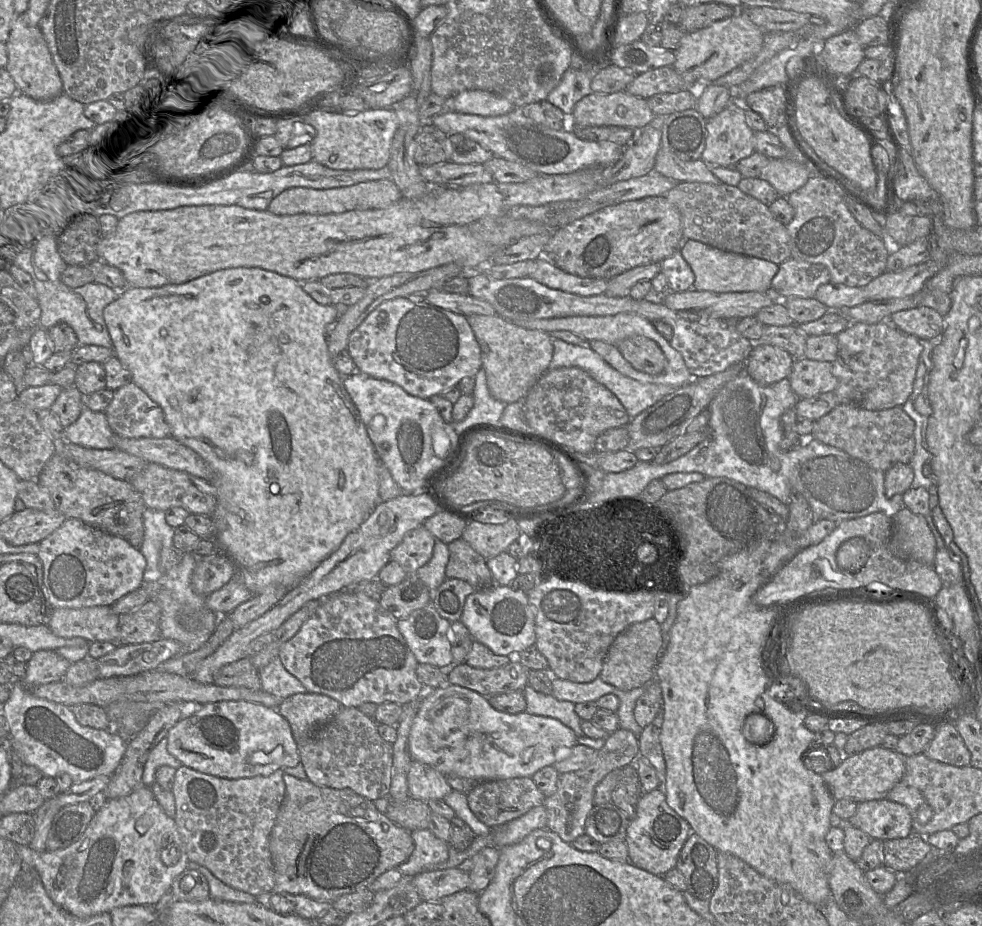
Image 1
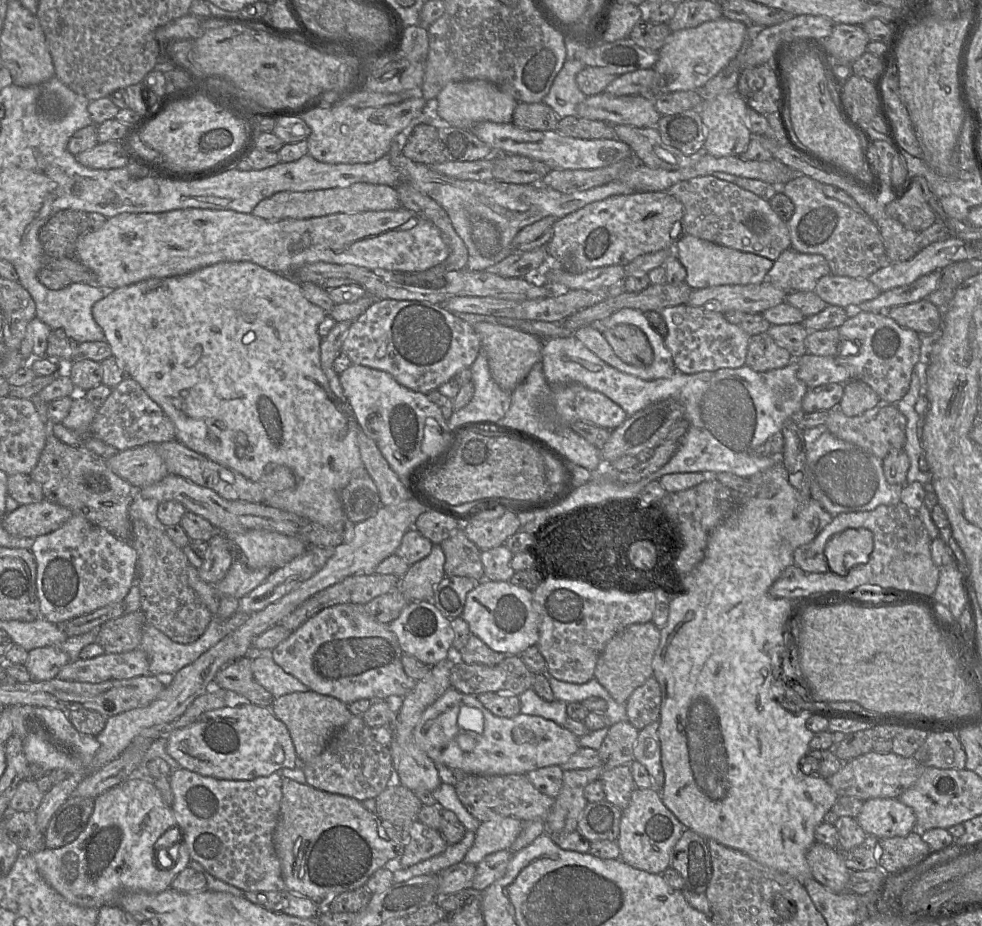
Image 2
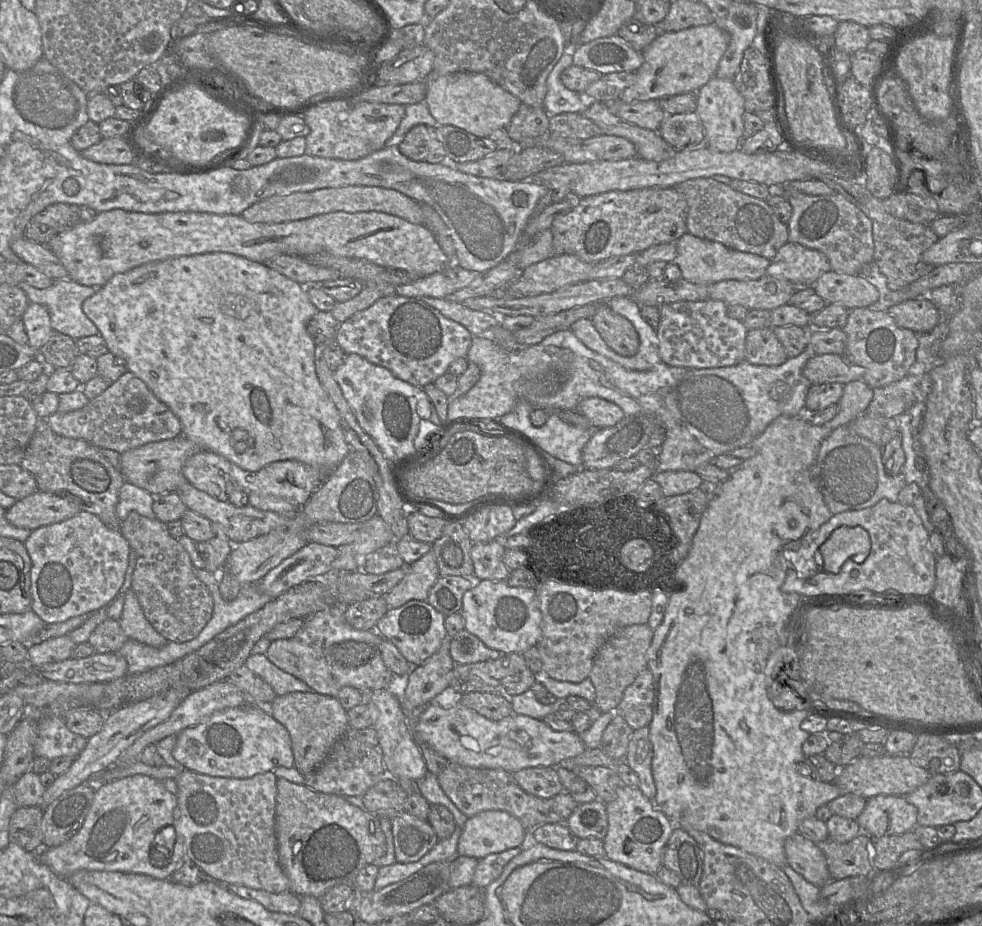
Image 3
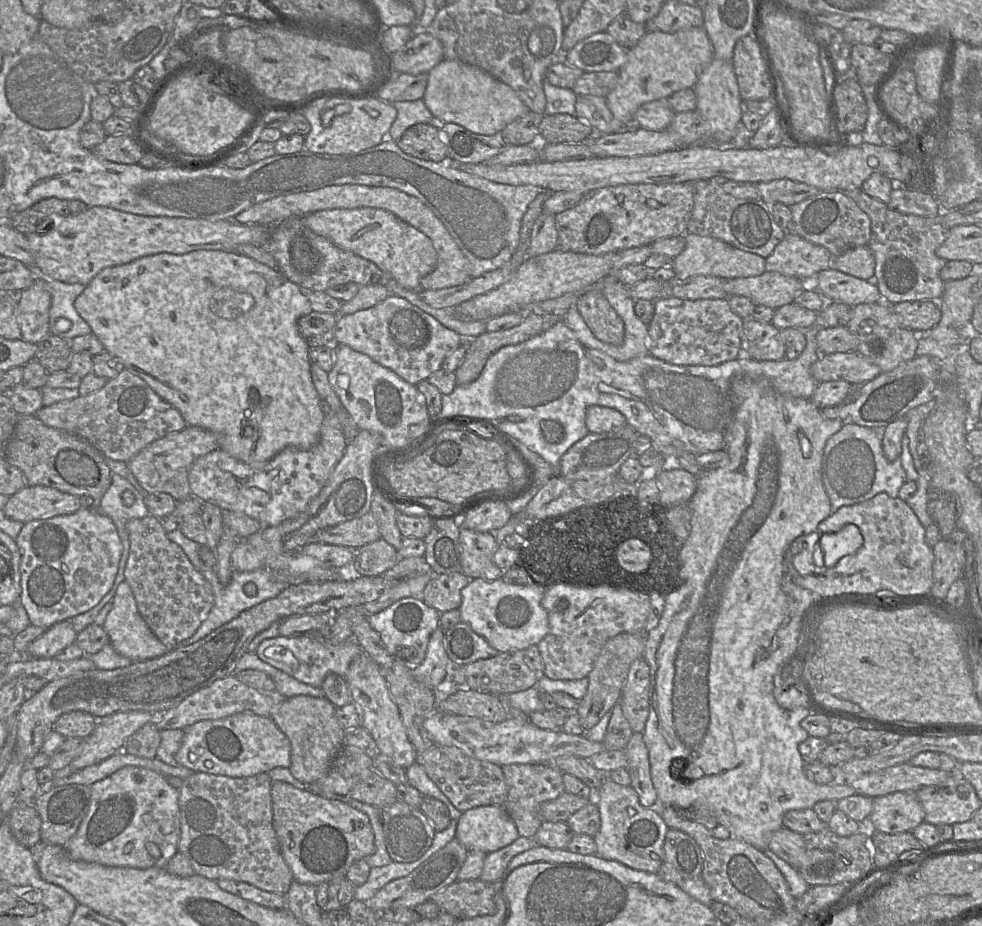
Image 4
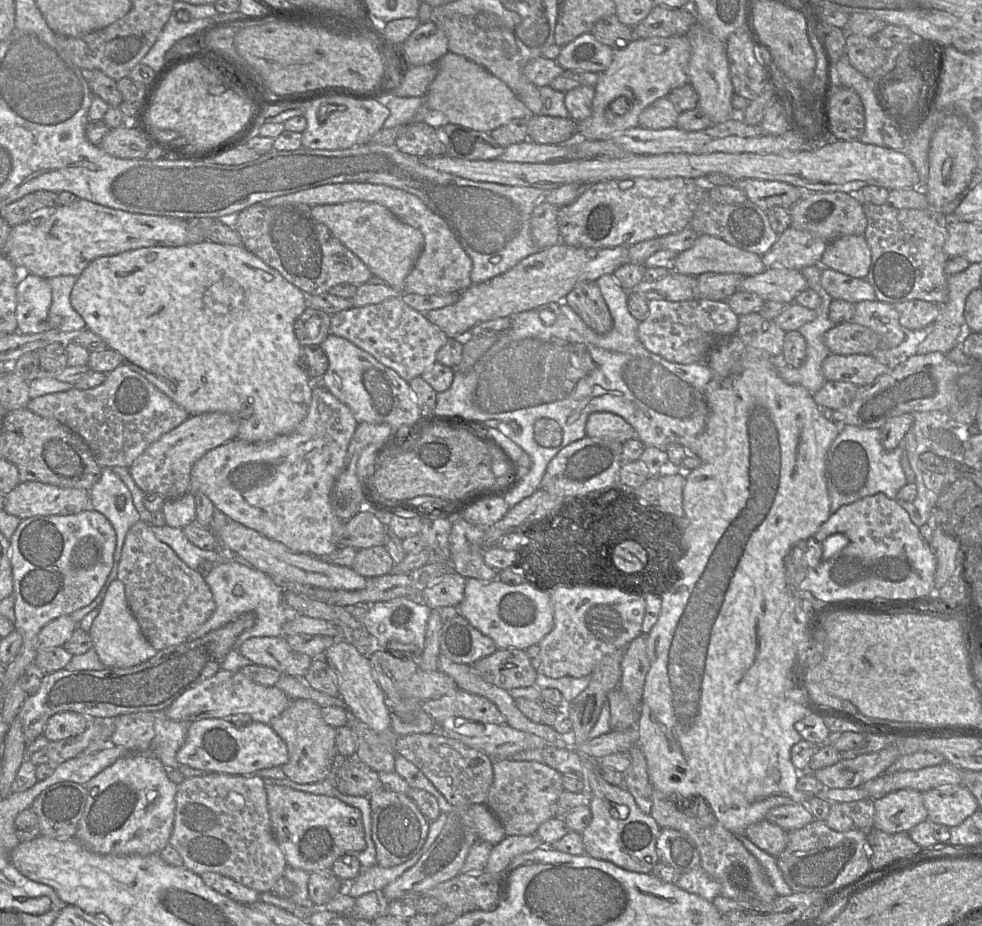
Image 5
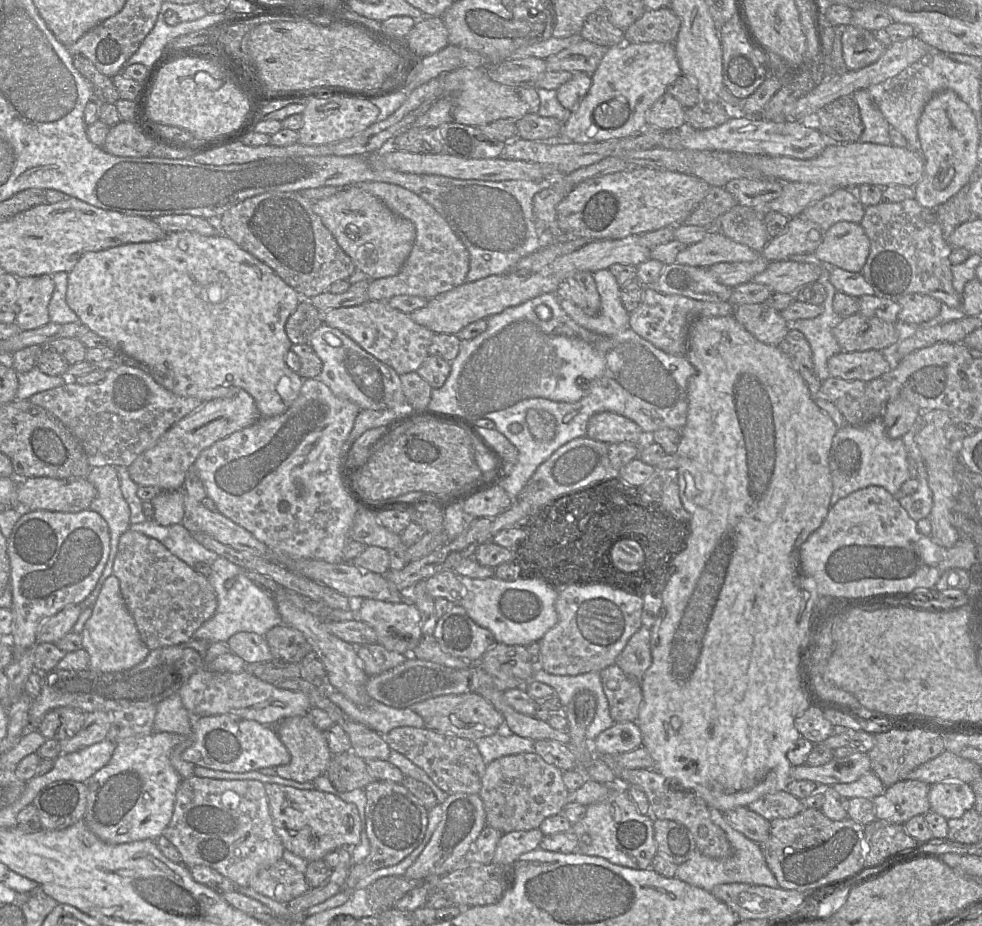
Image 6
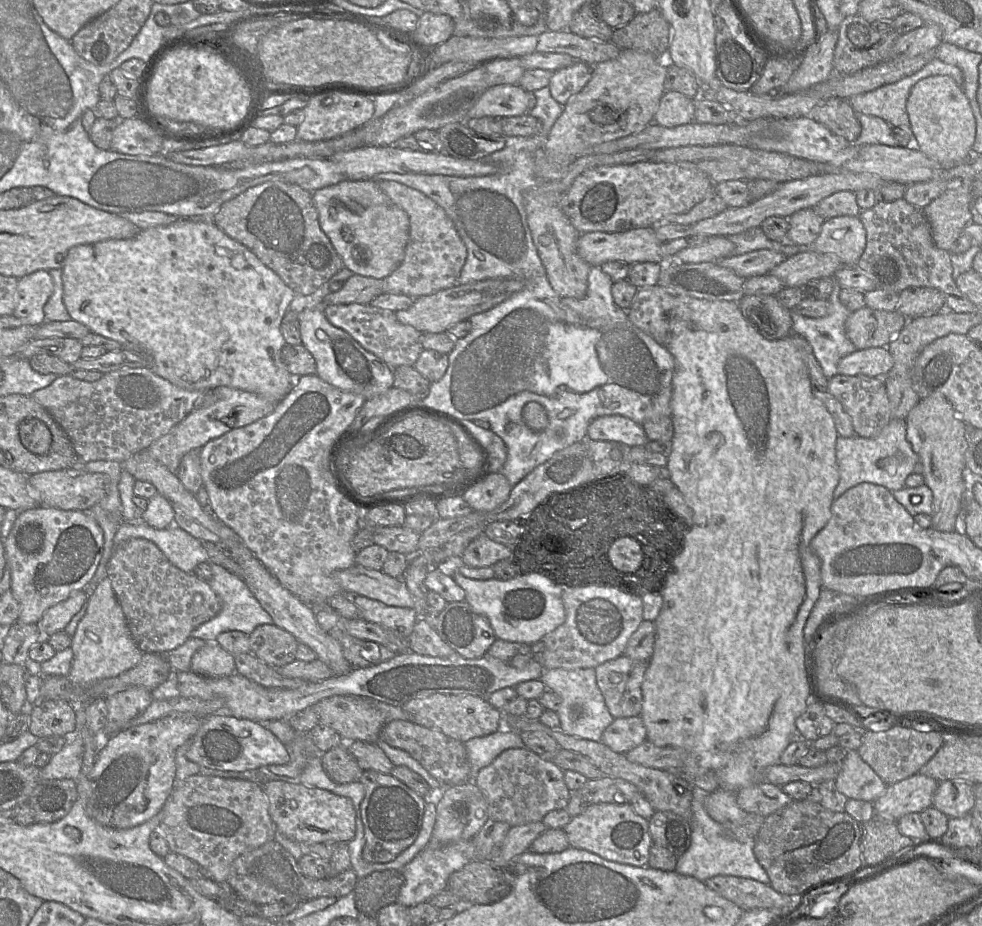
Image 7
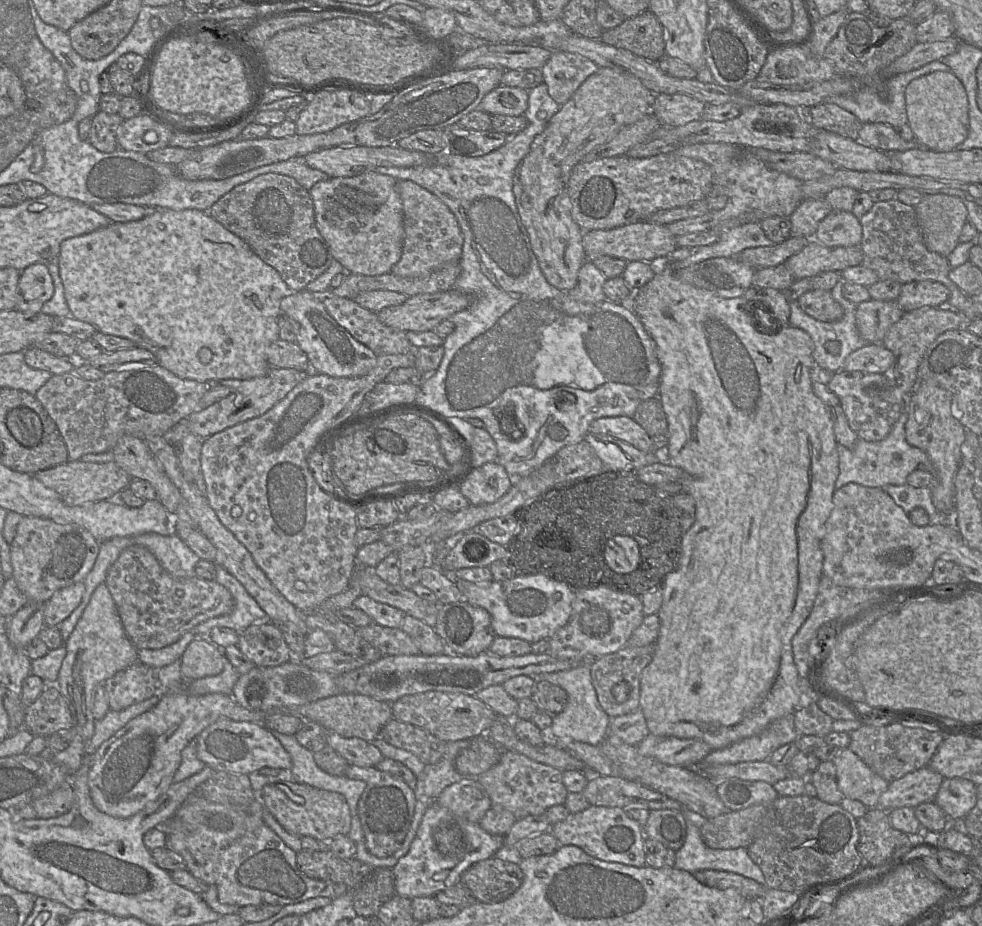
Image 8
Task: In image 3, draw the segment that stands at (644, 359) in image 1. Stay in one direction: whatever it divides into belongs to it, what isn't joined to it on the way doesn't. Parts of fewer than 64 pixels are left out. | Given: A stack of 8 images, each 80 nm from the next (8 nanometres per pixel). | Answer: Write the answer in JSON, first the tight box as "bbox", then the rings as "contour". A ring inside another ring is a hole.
{"bbox":[591,303,639,357],"contour":[[[601,303],[591,318],[595,330],[607,345],[617,354],[625,357],[633,356],[639,348],[639,335],[633,324],[618,313],[615,313],[607,303]]]}

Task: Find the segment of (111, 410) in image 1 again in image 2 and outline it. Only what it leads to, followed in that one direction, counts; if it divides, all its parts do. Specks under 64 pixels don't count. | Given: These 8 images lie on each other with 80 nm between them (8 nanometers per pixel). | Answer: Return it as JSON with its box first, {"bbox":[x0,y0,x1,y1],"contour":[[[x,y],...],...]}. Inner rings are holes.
{"bbox":[91,377,176,451],"contour":[[[131,377],[121,381],[112,388],[103,405],[97,408],[97,413],[91,424],[91,436],[115,447],[119,451],[135,448],[148,443],[160,444],[176,440],[176,428],[171,419]]]}

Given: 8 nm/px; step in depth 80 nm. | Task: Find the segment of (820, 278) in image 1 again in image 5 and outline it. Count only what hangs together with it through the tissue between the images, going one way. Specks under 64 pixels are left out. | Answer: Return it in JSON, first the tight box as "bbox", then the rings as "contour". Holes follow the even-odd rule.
{"bbox":[761,226,827,271],"contour":[[[790,226],[778,236],[772,248],[761,256],[762,262],[766,268],[783,267],[801,271],[808,266],[820,265],[827,244],[827,242],[806,230],[799,230]]]}

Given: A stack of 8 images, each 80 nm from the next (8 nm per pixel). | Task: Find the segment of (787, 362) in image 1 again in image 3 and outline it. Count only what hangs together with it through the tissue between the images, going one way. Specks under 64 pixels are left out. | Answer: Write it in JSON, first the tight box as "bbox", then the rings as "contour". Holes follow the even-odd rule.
{"bbox":[745,327,789,365],"contour":[[[772,327],[748,330],[745,351],[745,360],[754,365],[781,365],[789,358]]]}

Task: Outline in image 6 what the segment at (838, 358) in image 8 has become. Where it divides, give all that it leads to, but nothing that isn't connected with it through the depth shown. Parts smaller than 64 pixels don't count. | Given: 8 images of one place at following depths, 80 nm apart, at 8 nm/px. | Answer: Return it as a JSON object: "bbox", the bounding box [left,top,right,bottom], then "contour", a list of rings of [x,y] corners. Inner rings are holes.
{"bbox":[790,258,843,381],"contour":[[[817,258],[812,263],[822,267],[817,281],[826,289],[823,312],[815,318],[796,320],[790,324],[790,328],[800,331],[807,339],[812,350],[815,373],[821,381],[824,381],[831,377],[827,366],[828,359],[842,351],[833,336],[833,329],[843,318],[833,310],[833,299],[837,290],[830,282],[829,274],[830,267],[834,266],[823,265]]]}

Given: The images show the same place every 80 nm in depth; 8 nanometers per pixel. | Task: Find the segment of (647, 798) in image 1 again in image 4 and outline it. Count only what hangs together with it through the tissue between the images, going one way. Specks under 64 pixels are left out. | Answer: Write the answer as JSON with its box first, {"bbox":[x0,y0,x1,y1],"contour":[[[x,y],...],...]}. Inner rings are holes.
{"bbox":[594,775,668,873],"contour":[[[607,775],[598,791],[594,791],[594,803],[600,814],[600,828],[595,836],[596,855],[613,860],[635,870],[657,873],[664,863],[664,839],[668,827],[659,813],[658,807],[645,808],[631,786],[621,786]]]}

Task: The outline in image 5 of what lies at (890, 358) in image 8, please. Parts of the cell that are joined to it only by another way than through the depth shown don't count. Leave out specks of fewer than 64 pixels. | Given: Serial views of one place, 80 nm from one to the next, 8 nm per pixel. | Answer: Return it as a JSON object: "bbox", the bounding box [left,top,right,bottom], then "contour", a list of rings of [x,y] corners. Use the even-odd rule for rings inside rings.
{"bbox":[822,354,888,387],"contour":[[[830,354],[822,363],[826,381],[851,382],[858,387],[872,383],[888,371],[887,365],[870,354]]]}

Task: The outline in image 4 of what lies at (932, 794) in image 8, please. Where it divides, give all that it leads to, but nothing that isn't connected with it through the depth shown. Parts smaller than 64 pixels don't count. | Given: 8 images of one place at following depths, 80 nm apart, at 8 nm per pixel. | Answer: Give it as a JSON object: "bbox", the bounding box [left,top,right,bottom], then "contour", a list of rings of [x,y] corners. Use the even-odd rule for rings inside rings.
{"bbox":[866,791,925,834],"contour":[[[899,791],[873,798],[866,827],[886,834],[912,831],[925,818],[916,792]]]}

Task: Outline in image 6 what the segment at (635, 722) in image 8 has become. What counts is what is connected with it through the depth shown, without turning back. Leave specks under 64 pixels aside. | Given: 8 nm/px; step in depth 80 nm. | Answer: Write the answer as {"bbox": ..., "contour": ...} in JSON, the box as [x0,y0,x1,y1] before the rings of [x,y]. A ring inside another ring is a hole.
{"bbox":[589,722,642,756],"contour":[[[635,722],[614,723],[589,743],[594,755],[617,756],[642,746],[642,735]]]}

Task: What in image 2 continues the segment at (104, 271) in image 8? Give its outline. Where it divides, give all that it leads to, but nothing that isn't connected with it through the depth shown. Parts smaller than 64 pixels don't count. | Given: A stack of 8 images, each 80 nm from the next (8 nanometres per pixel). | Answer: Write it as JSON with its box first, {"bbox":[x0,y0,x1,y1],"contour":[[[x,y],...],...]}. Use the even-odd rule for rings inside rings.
{"bbox":[92,261,365,531],"contour":[[[249,261],[219,262],[213,265],[203,267],[201,269],[198,269],[196,271],[190,272],[182,276],[173,276],[167,278],[150,278],[141,282],[137,282],[134,284],[113,289],[104,298],[97,301],[93,305],[92,315],[95,321],[97,322],[97,324],[103,329],[105,334],[105,340],[109,343],[111,347],[112,355],[120,362],[123,368],[129,373],[130,377],[136,380],[141,385],[141,387],[146,391],[146,393],[157,404],[161,406],[164,413],[174,423],[176,428],[176,440],[183,443],[188,448],[205,455],[209,459],[239,472],[240,474],[242,474],[243,476],[245,476],[246,478],[252,481],[259,481],[264,473],[269,473],[277,465],[285,465],[289,467],[293,471],[296,477],[295,487],[283,491],[276,491],[276,492],[271,490],[266,490],[265,499],[262,504],[280,510],[284,510],[287,512],[292,512],[298,516],[304,517],[310,521],[316,522],[328,529],[333,529],[335,531],[345,531],[350,529],[351,524],[348,522],[344,514],[341,499],[340,499],[340,494],[342,489],[346,486],[349,480],[354,476],[354,472],[359,468],[365,468],[361,460],[360,451],[357,444],[357,435],[360,426],[356,421],[352,412],[350,412],[346,407],[346,405],[343,402],[341,402],[332,392],[328,379],[322,370],[321,362],[320,362],[320,344],[322,338],[319,336],[317,330],[319,324],[325,319],[328,313],[320,306],[313,304],[306,297],[306,295],[303,293],[303,290],[301,288],[301,283],[289,277],[288,275],[275,273],[253,262],[249,262]]]}

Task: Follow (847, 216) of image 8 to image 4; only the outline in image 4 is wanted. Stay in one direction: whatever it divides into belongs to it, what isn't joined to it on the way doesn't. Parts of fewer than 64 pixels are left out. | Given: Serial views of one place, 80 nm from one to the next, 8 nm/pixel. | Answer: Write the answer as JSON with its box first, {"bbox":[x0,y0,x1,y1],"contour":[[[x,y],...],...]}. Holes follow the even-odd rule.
{"bbox":[831,246,875,281],"contour":[[[857,246],[837,257],[832,256],[831,268],[859,279],[873,281],[875,257],[868,246]]]}

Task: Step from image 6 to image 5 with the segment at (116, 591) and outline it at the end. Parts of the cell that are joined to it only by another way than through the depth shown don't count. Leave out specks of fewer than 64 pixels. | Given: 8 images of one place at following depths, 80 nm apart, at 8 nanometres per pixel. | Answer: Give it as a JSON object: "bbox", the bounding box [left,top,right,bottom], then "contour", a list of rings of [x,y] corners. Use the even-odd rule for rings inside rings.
{"bbox":[89,578,158,668],"contour":[[[118,578],[109,585],[89,634],[93,642],[92,649],[107,668],[132,667],[151,659],[158,652],[142,634],[140,625],[128,605],[124,583]]]}

